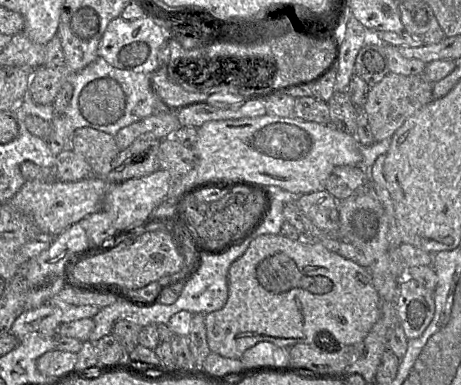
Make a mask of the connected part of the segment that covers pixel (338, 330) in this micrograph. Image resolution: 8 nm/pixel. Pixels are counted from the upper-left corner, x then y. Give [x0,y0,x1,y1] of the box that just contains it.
[206,234,380,359]

